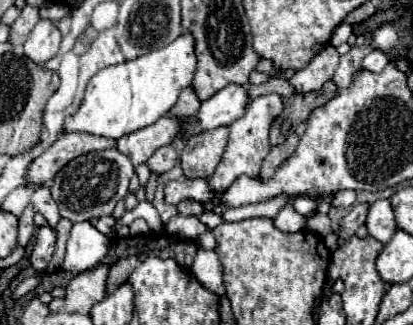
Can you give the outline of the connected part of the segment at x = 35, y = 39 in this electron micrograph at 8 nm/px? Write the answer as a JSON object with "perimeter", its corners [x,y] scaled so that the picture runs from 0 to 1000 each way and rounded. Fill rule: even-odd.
{"perimeter":[[[99,58],[61,126],[61,169],[90,200],[104,200],[138,163],[143,132],[148,132],[148,95],[138,71],[119,58]]]}

